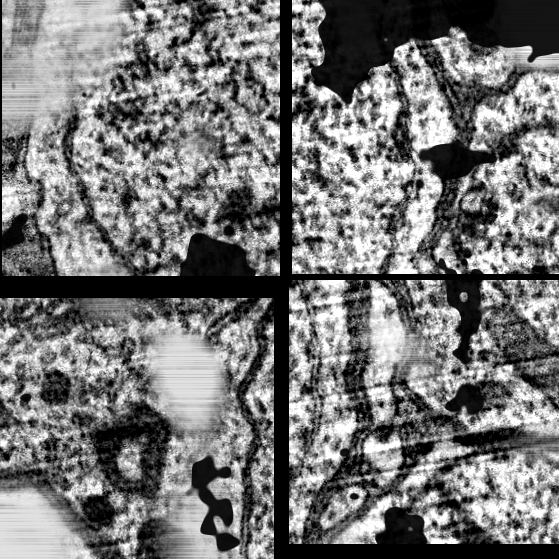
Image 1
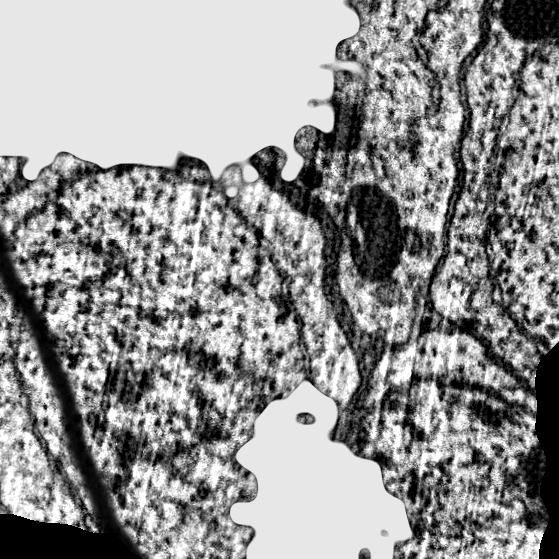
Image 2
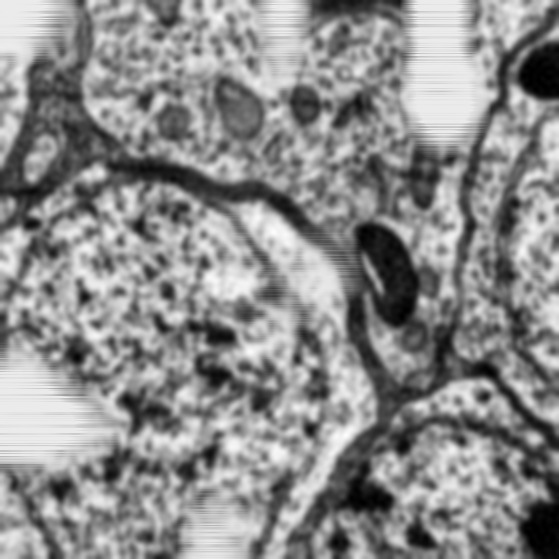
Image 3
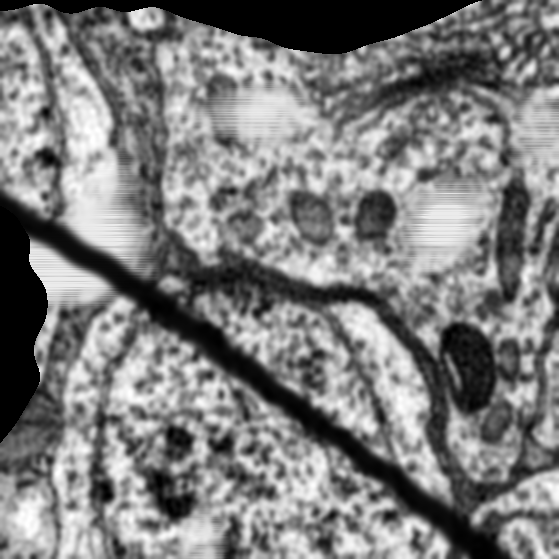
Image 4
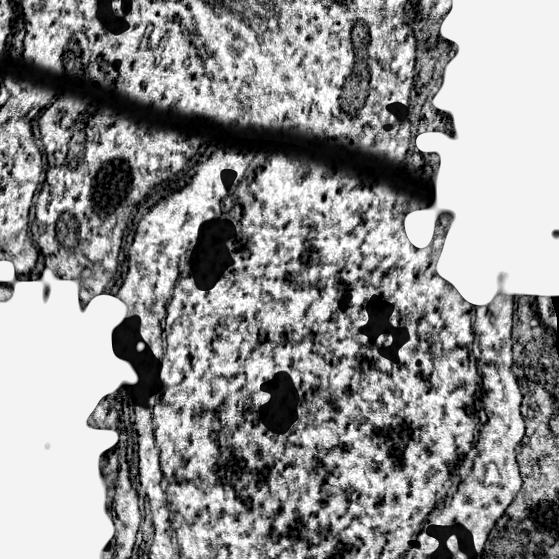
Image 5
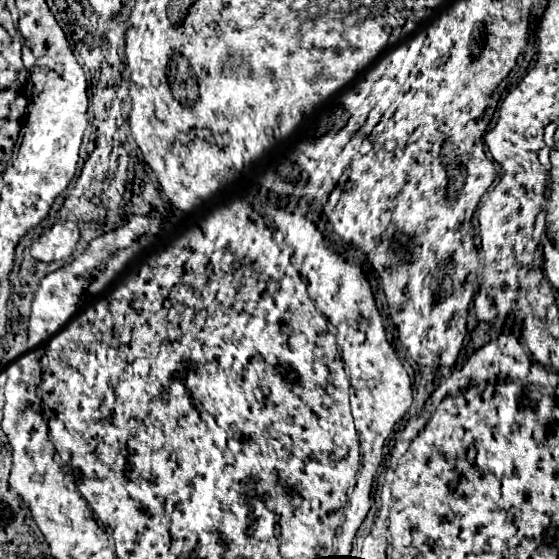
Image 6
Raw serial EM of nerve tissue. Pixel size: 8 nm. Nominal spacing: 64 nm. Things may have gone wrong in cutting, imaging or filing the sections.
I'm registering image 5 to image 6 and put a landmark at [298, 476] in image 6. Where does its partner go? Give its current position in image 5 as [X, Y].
[210, 442]

